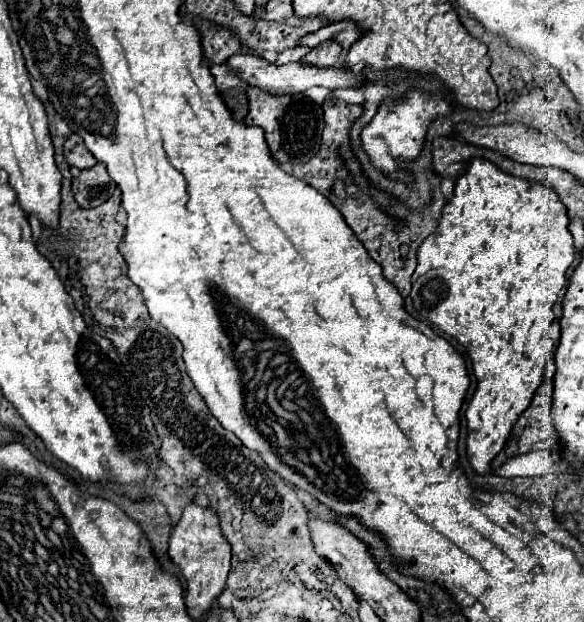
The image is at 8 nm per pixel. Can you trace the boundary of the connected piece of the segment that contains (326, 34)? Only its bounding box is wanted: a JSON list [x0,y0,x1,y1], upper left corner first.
[299,20,361,50]

